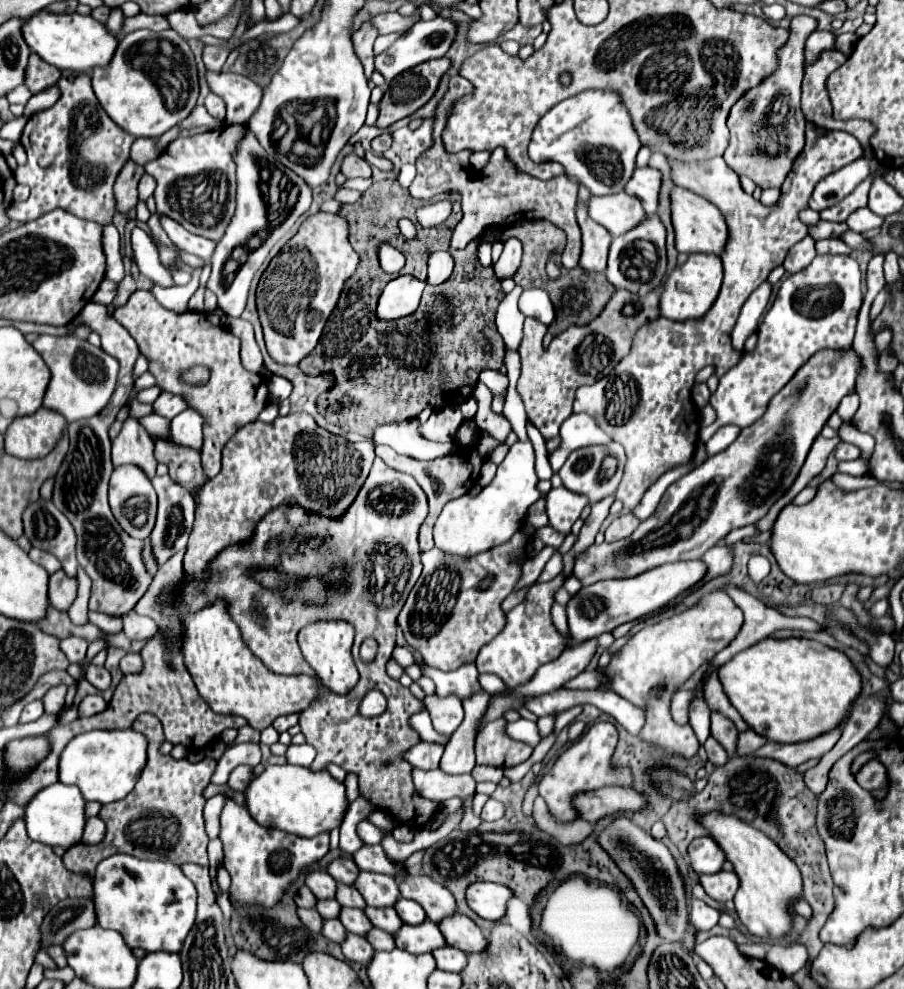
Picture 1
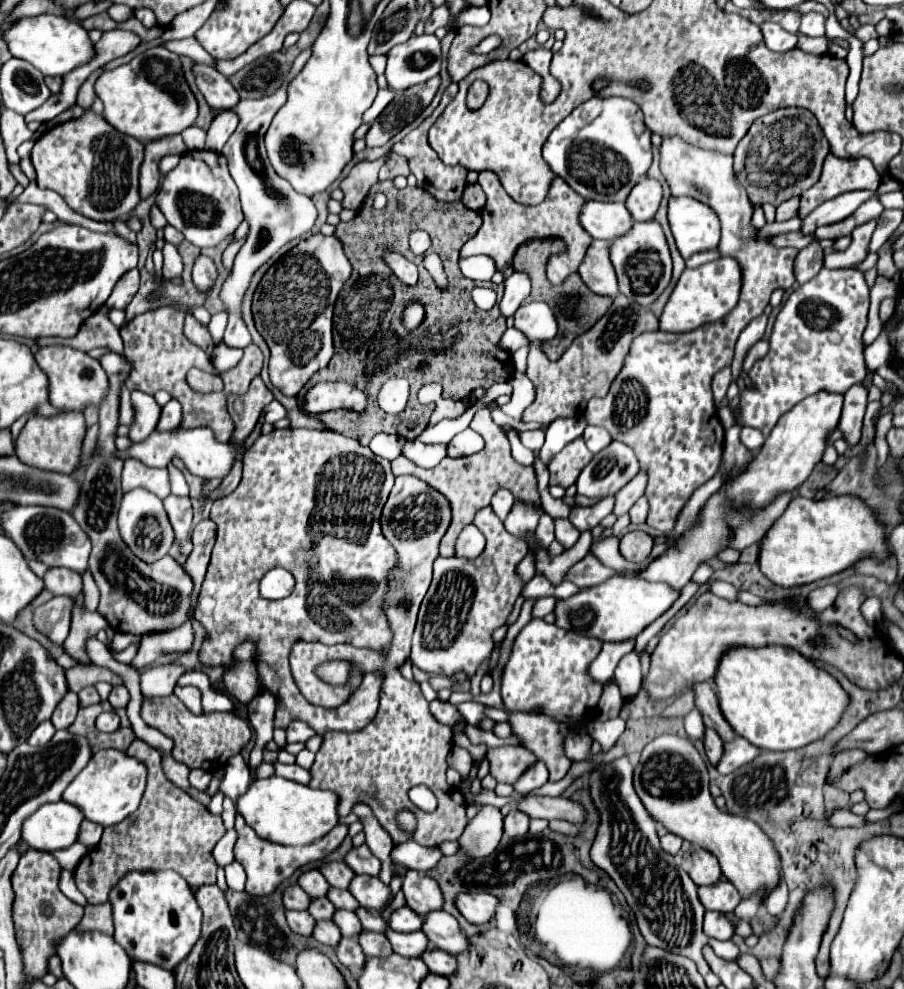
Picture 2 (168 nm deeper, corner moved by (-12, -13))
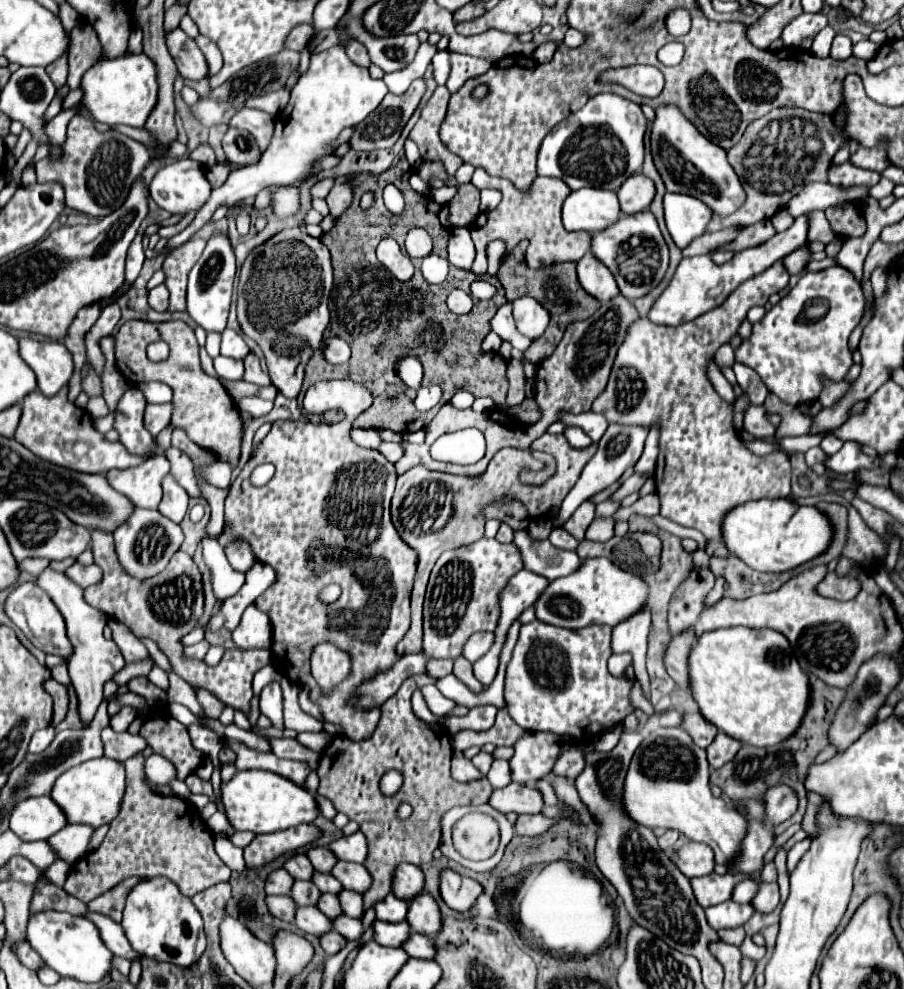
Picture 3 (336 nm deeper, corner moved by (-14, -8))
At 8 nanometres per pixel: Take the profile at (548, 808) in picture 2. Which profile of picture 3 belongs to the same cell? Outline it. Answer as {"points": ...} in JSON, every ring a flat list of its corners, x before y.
{"points":[[509,783,507,787,493,791,489,805,501,813,515,811,517,815,521,815,521,813,541,813,545,801,543,795,539,795,539,789,535,789,533,785]]}

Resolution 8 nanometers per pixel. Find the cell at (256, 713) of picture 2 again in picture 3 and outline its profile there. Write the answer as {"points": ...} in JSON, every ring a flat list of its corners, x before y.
{"points":[[269,663,267,667,263,667,263,669,255,675,255,679,253,679,253,695,259,697,265,685,269,685,269,683,273,683,273,681,279,681,279,679,281,679,281,673]]}

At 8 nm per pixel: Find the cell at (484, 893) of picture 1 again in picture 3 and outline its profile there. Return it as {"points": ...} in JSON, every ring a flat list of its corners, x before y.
{"points":[[449,869,441,873,441,897,447,903,447,907,459,913,469,911,477,903,477,897,481,893,483,887,477,881]]}

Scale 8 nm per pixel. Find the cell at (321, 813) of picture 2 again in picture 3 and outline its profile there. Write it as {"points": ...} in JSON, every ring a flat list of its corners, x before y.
{"points":[[237,771,229,783,221,785,221,795,227,819,239,831,247,829,253,833,275,833,301,823,309,825,319,817,317,799,313,793,271,771]]}

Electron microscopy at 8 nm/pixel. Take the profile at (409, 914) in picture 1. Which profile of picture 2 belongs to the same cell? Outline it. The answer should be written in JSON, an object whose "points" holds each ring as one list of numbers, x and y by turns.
{"points":[[401,906,395,912,391,912,391,916,389,916,389,928,397,930,397,932,421,930,421,916,415,914,413,910,409,910,409,906]]}

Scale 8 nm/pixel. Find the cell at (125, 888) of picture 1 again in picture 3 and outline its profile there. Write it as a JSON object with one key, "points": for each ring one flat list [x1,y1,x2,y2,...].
{"points":[[149,877,139,881,127,895,121,927,137,953,157,961,169,961,181,967,193,965,205,949,203,919,193,901,179,893,179,887,167,877]]}

